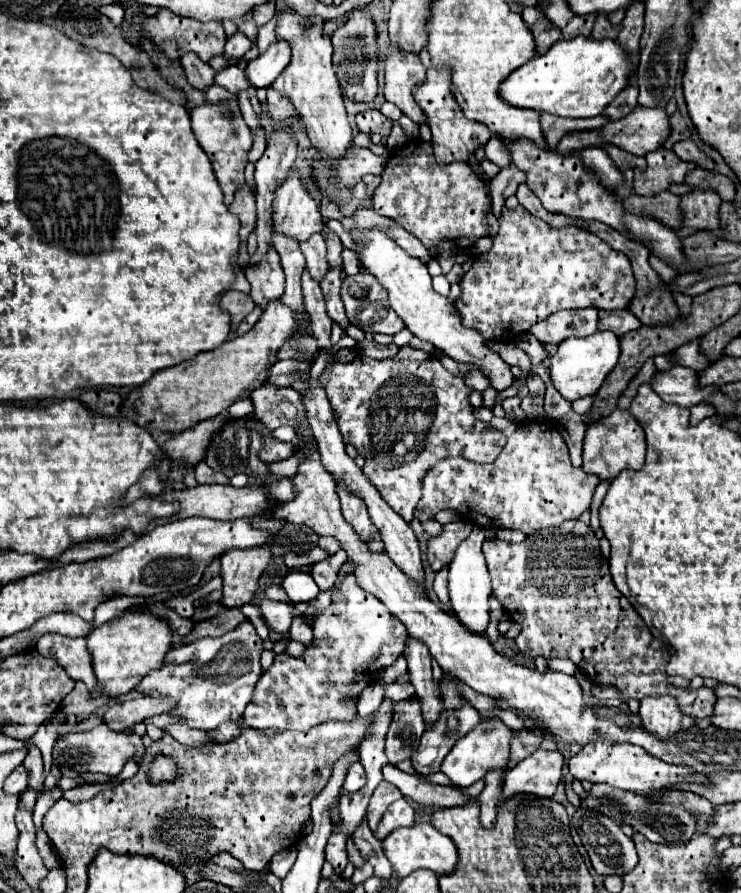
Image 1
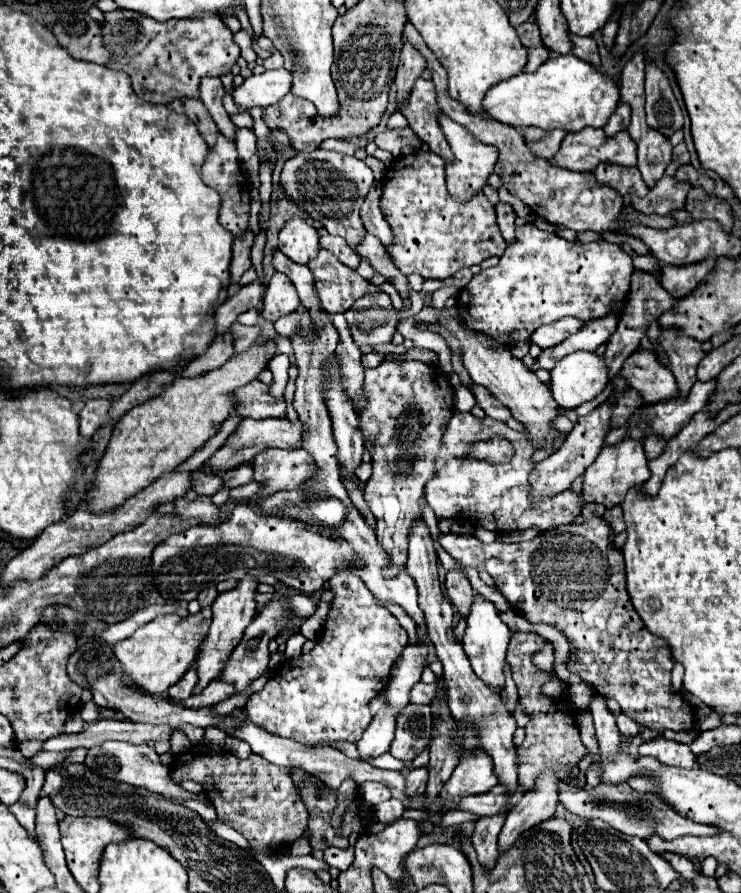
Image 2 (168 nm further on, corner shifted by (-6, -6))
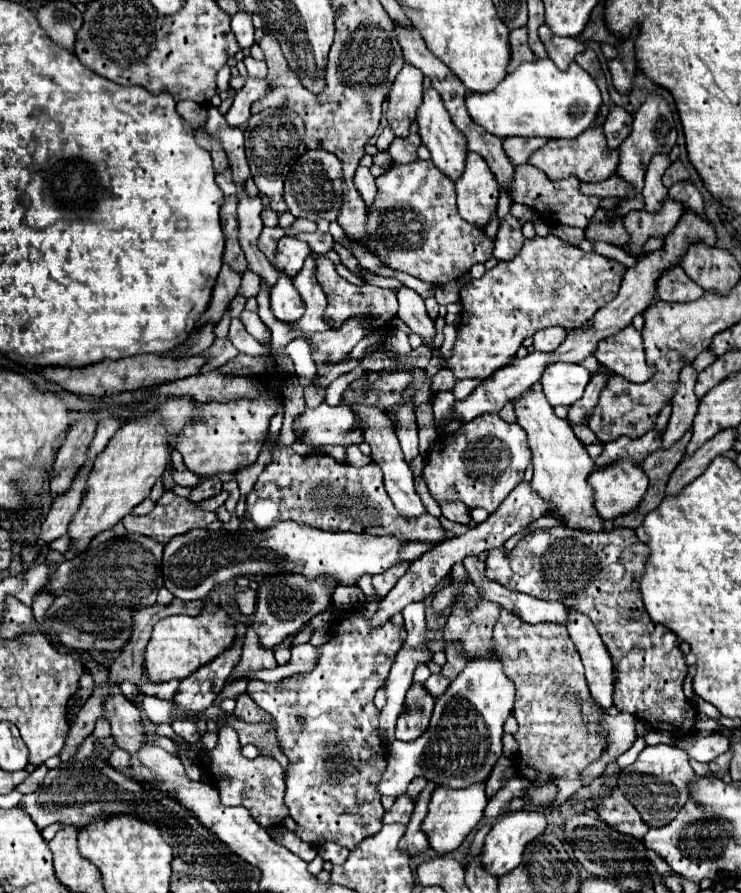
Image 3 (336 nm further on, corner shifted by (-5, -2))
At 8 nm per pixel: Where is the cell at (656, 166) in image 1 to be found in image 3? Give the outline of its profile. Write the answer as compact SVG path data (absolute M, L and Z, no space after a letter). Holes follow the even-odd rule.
M667 199L661 207L661 211L657 213L647 213L647 211L633 211L629 213L623 223L625 229L629 233L629 251L633 255L643 255L643 245L651 239L651 237L667 237L671 233L671 229L675 227L675 223L679 221L679 217L683 215L683 205L677 201Z

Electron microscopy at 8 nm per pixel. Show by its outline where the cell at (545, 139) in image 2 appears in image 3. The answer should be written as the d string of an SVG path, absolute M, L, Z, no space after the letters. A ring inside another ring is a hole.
M509 137L509 139L503 139L503 151L505 151L505 155L509 155L513 165L523 165L531 157L531 153L535 149L543 147L545 143L547 143L547 139L539 139L539 137L533 137L533 139Z

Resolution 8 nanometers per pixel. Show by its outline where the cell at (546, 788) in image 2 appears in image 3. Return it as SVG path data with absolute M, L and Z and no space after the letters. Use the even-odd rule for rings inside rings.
M517 811L517 813L507 813L505 817L501 817L485 837L485 845L481 849L483 867L487 867L487 871L491 871L491 875L495 877L501 877L513 871L517 865L521 865L525 847L545 831L545 825L547 825L545 815L537 811Z

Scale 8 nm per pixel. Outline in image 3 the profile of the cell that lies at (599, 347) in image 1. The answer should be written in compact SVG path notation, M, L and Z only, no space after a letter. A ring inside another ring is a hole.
M551 363L547 371L543 371L539 383L541 389L547 397L547 401L557 407L557 405L573 405L585 391L587 383L591 379L591 373L575 363Z

